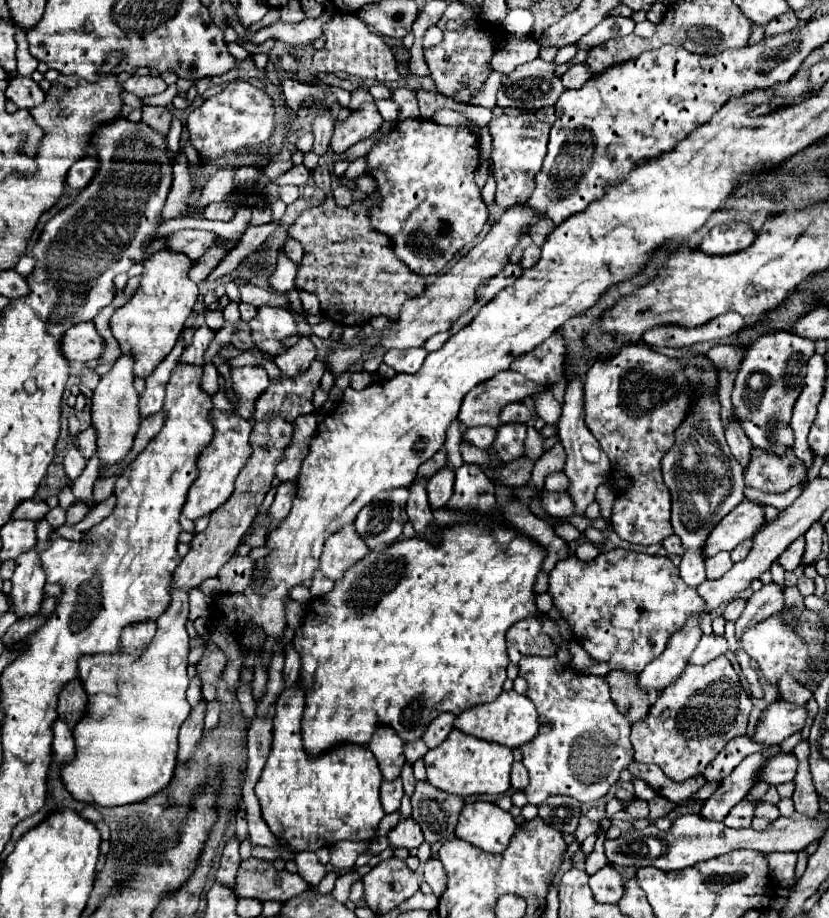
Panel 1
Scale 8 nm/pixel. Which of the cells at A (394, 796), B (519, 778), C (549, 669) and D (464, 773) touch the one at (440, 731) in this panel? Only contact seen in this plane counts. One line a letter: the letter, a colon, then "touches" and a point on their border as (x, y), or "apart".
A: apart
B: apart
C: apart
D: touches (444, 740)

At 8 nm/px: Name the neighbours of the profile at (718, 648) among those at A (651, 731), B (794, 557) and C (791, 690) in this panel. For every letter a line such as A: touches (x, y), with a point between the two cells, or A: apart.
A: touches (706, 663)
B: apart
C: apart

